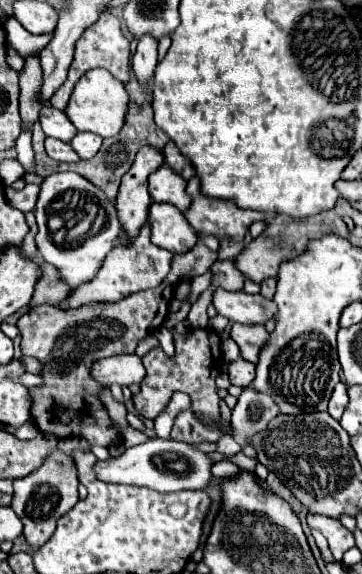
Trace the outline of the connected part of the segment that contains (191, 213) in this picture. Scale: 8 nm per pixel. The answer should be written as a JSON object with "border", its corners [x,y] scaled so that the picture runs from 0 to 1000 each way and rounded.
{"border":[[[536,307],[519,314],[519,338],[530,341],[525,362],[508,369],[525,394],[552,408],[552,415],[591,408],[602,418],[674,418],[685,397],[713,383],[746,383],[757,373],[669,366],[641,348],[575,345],[552,334],[552,310]]]}

